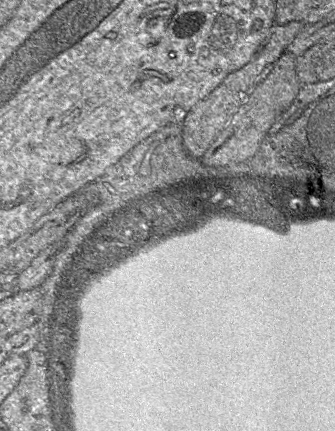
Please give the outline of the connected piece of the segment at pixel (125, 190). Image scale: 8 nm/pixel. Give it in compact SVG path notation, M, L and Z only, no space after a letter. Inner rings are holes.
M180 119L162 127L160 130L141 141L117 162L106 168L95 181L81 189L95 190L98 194L99 201L96 205L90 207L76 221L65 238L61 240L61 247L55 256L52 270L39 287L42 291L42 306L39 317L35 323L39 329L39 342L35 349L46 354L48 321L52 313L57 289L64 272L85 238L112 213L144 196L148 192L163 186L201 178L201 166L204 166L201 163L201 159L190 156L183 146L182 123Z

